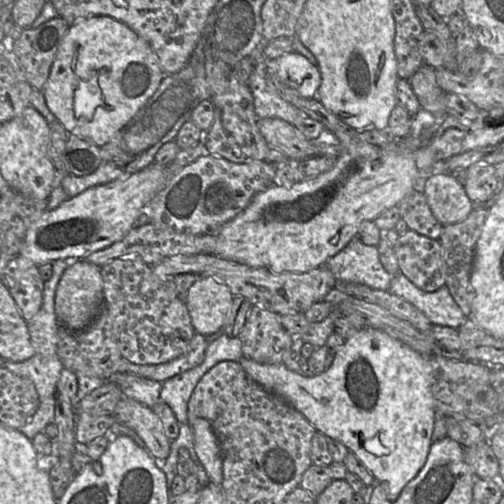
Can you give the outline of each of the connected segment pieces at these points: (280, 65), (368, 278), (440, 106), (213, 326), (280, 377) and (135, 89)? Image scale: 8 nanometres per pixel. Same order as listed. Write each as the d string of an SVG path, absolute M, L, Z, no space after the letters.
M297 52L270 59L267 68L271 78L279 78L304 98L314 97L321 84L318 67Z
M358 236L325 263L338 281L360 283L388 291L392 276L384 269L376 246L364 244Z
M425 63L422 64L409 79L409 82L422 109L437 118L448 115L444 106L445 92L437 84L435 68Z
M215 277L196 281L185 298L196 333L208 336L221 330L228 321L233 297L228 286Z
M375 328L359 329L352 337L345 340L344 344L336 352L331 366L325 372L314 376L302 375L301 373L289 370L283 363L262 364L244 356L239 360L239 363L245 372L256 383L258 383L267 391L280 397L301 414L303 414L309 423L314 426L316 431L341 442L349 449L349 451L353 452L374 476L375 480L378 483L384 484L388 500L395 501L406 484L412 480L424 466L432 444L431 437L435 421L435 405L432 394L432 386L435 382L435 374L428 360L422 354L413 350L402 341L391 337L386 332Z
M92 16L69 26L42 89L47 107L68 133L98 147L132 119L159 87L164 73L149 43L125 23L110 16Z

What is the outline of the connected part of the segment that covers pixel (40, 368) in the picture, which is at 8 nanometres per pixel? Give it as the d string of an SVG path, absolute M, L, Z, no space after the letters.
M58 259L52 263L51 278L44 283L42 306L38 313L27 322L35 354L31 358L22 362L4 361L5 368L33 382L39 397L39 405L36 412L28 422L20 428L20 431L30 440L32 440L39 432L43 432L48 424L54 423L55 390L57 382L61 376L61 371L64 368L57 354L59 322L55 313L55 292L61 276L68 267L69 262L71 261Z

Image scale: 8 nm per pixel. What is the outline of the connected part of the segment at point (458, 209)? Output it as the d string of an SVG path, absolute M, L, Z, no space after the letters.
M443 169L430 175L423 193L433 215L443 226L464 220L473 210L464 186Z

